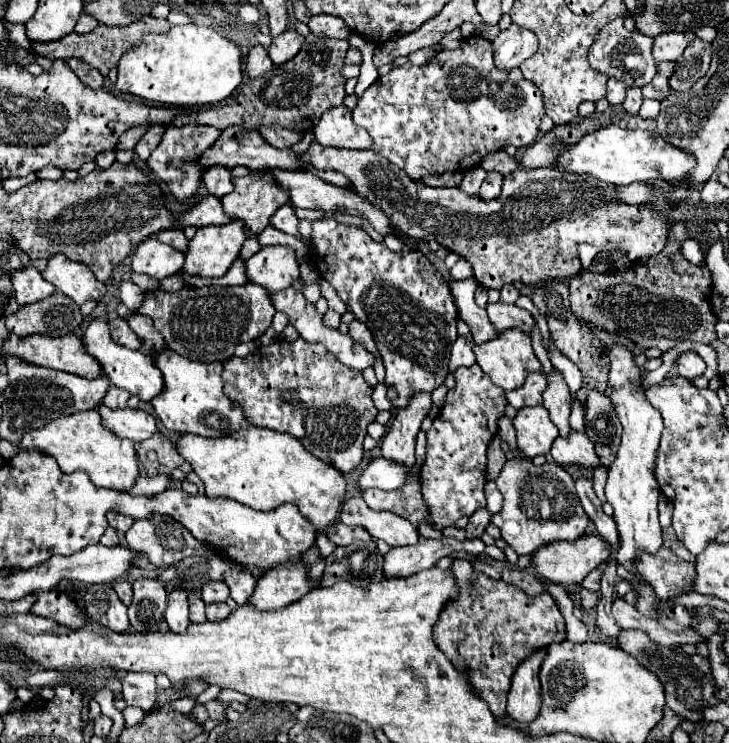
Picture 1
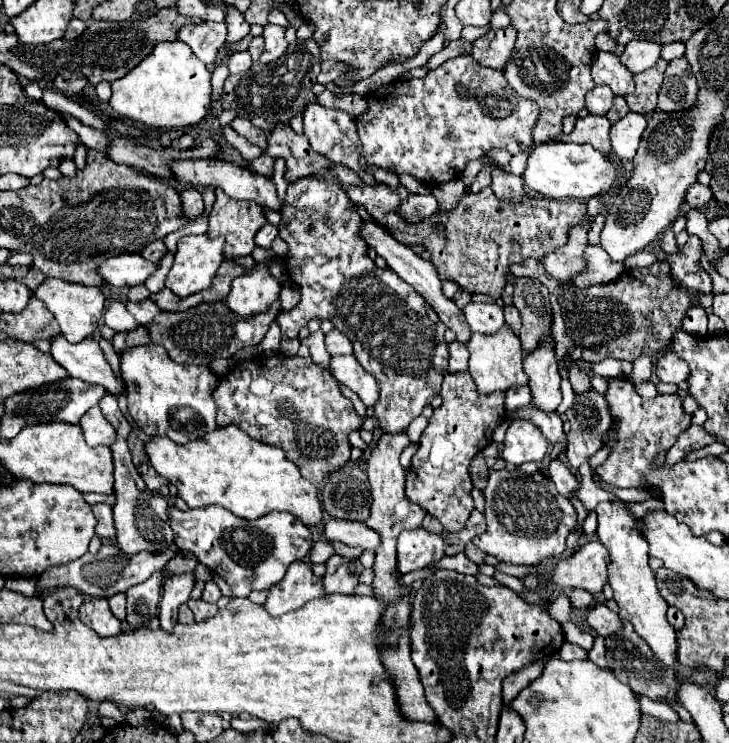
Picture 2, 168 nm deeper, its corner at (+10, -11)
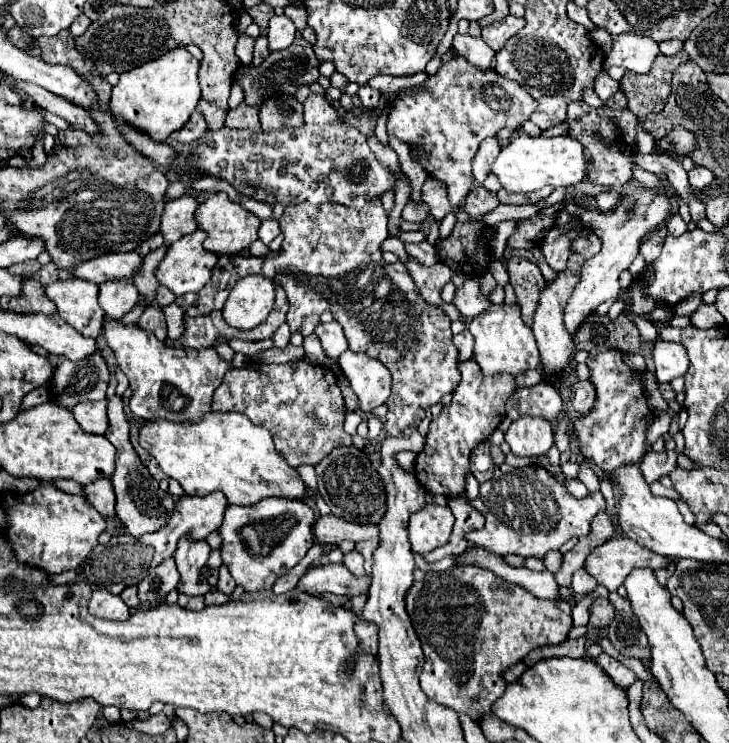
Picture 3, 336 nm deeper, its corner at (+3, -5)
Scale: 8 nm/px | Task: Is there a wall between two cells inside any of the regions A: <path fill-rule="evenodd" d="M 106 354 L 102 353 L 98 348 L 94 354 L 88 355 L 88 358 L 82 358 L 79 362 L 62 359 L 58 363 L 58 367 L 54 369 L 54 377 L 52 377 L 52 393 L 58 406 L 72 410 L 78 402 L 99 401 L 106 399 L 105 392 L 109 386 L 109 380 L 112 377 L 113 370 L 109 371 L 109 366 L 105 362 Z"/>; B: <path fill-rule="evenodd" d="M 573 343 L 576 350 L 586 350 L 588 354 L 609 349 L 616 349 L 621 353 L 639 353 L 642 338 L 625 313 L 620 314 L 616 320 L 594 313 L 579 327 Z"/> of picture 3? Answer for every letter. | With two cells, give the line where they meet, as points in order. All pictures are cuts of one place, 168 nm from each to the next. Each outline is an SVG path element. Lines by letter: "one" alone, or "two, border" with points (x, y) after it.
A: one
B: one

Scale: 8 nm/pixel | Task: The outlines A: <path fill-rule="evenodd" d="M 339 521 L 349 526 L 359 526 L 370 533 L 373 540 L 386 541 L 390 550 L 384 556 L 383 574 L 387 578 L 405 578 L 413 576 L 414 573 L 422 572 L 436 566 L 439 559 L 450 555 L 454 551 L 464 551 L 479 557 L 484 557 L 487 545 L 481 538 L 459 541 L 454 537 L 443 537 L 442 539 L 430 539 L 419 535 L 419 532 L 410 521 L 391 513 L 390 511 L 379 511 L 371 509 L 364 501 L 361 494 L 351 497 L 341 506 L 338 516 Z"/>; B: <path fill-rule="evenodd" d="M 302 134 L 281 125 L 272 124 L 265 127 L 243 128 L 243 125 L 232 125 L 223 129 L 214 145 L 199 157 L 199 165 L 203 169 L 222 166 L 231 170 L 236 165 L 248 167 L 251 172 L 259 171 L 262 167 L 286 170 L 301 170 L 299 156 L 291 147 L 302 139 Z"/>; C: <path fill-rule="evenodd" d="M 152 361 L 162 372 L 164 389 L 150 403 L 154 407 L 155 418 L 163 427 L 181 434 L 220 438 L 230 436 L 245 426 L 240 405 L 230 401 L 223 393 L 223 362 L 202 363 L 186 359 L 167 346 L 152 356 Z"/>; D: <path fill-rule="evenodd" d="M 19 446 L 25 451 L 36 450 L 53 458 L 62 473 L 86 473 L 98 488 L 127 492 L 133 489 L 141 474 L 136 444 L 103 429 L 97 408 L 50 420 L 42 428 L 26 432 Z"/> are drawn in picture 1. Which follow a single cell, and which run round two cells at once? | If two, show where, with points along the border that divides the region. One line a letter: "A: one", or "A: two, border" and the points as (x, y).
A: two, border (419, 535), (415, 544), (405, 544), (390, 548)
B: two, border (257, 129), (275, 148), (290, 148)
C: one
D: one

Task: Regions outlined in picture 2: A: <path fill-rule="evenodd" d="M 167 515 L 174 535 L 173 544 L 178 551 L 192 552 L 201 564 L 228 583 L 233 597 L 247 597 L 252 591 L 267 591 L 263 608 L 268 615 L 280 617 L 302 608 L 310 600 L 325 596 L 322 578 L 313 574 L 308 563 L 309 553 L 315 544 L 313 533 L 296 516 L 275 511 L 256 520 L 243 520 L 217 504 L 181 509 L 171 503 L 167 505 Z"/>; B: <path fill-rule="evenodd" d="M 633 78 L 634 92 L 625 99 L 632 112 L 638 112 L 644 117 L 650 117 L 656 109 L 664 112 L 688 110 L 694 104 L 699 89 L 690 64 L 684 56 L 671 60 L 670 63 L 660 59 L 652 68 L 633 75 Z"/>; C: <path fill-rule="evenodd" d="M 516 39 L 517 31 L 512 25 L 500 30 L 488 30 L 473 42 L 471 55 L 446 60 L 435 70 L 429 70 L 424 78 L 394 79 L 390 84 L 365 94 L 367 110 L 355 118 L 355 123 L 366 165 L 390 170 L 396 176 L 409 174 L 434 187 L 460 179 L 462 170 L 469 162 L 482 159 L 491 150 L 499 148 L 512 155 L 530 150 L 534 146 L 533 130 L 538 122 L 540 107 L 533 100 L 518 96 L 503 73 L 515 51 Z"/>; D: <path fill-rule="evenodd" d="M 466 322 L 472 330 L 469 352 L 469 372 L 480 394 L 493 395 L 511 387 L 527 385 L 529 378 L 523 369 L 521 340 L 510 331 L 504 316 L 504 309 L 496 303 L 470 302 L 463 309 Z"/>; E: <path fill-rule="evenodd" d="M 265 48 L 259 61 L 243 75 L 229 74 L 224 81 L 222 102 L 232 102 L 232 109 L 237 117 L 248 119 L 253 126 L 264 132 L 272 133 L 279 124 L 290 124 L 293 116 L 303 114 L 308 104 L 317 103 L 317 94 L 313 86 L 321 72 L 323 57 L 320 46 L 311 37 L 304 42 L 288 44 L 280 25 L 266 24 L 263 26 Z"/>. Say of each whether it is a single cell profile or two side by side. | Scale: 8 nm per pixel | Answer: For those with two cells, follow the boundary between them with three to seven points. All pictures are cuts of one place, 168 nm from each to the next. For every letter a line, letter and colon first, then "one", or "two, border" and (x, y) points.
A: two, border (307, 560), (296, 559), (287, 568), (283, 576), (266, 590)
B: two, border (668, 63), (657, 92), (657, 108)
C: two, border (471, 54), (471, 57), (477, 63), (492, 70), (502, 72)
D: two, border (505, 325), (491, 334), (473, 333)
E: two, border (289, 44), (285, 51), (274, 61), (268, 63), (258, 62)

